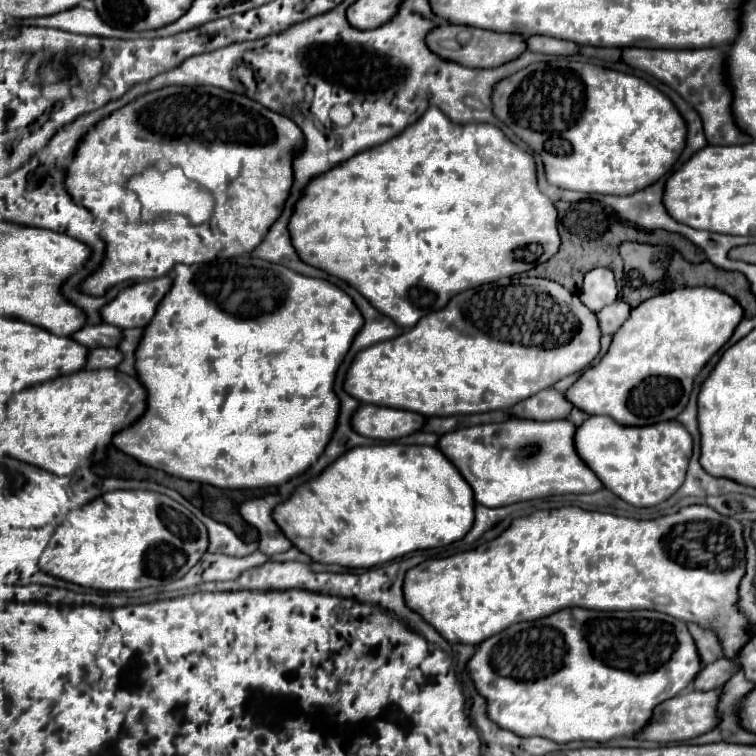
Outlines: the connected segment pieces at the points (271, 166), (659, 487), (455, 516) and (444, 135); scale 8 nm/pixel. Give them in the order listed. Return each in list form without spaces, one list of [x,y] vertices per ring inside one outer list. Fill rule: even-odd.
[[[164,86],[146,92],[108,114],[82,136],[76,154],[66,168],[68,194],[76,204],[92,212],[98,234],[106,244],[100,270],[90,274],[78,290],[90,296],[102,296],[110,286],[124,280],[160,278],[178,262],[198,264],[252,252],[284,208],[292,188],[292,152],[300,146],[302,132],[288,116],[272,112],[244,94],[234,94],[216,86]],[[148,166],[160,166],[160,170],[180,166],[186,176],[212,190],[216,198],[216,214],[212,220],[204,226],[188,226],[188,220],[184,218],[172,218],[172,222],[160,220],[154,224],[140,222],[140,202],[122,186],[134,172],[138,174]]]
[[[590,416],[578,430],[574,438],[576,452],[580,454],[580,460],[586,466],[592,466],[594,474],[600,478],[604,488],[620,496],[624,502],[644,508],[644,506],[656,506],[670,498],[684,482],[686,468],[688,468],[688,458],[692,456],[692,436],[680,426],[680,422],[670,420],[670,422],[658,422],[650,426],[622,426],[616,424],[608,416]]]
[[[378,444],[348,450],[320,476],[300,484],[292,496],[276,506],[272,518],[294,548],[320,564],[372,568],[414,550],[448,546],[460,540],[474,524],[474,494],[462,474],[436,446]]]
[[[430,106],[426,114],[422,114],[414,124],[406,126],[396,138],[390,138],[388,142],[368,148],[352,160],[348,158],[340,166],[334,166],[332,170],[312,178],[308,186],[302,190],[302,198],[296,202],[294,214],[288,222],[288,232],[292,238],[292,246],[296,248],[296,254],[304,258],[306,264],[320,268],[328,274],[334,274],[342,280],[346,280],[350,286],[354,286],[378,312],[392,318],[394,324],[400,328],[412,328],[424,314],[430,310],[440,310],[446,306],[446,302],[452,298],[452,294],[458,294],[460,290],[468,290],[472,286],[480,286],[484,282],[492,282],[496,278],[520,274],[526,270],[532,270],[534,266],[546,262],[558,252],[560,236],[556,230],[556,218],[558,212],[550,198],[546,198],[536,184],[536,166],[528,152],[512,144],[500,128],[486,122],[476,124],[454,124],[448,120],[436,106]]]

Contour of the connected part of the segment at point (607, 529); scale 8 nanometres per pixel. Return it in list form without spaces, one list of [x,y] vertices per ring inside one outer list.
[[[562,506],[562,508],[550,508],[550,510],[538,510],[530,516],[516,518],[508,530],[504,530],[500,536],[496,536],[490,542],[480,544],[478,548],[458,552],[448,558],[438,560],[426,560],[406,572],[404,578],[404,600],[410,610],[416,610],[424,620],[428,620],[430,626],[438,634],[442,634],[444,640],[450,644],[480,644],[484,638],[498,634],[506,630],[508,626],[524,620],[536,620],[544,618],[548,614],[554,614],[556,610],[568,608],[568,606],[580,606],[590,610],[660,610],[668,616],[680,618],[684,622],[700,622],[700,626],[716,626],[720,630],[720,642],[724,642],[726,658],[736,658],[742,646],[748,642],[748,636],[744,632],[744,616],[736,610],[736,586],[740,578],[744,576],[744,538],[742,538],[742,524],[734,518],[718,514],[714,508],[708,506],[686,506],[678,510],[676,514],[660,516],[656,520],[634,520],[634,518],[622,518],[614,514],[602,514],[602,512],[586,512],[576,506]]]

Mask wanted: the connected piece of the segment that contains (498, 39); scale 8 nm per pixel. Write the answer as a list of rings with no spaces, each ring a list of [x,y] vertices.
[[[440,24],[432,28],[426,34],[426,46],[438,54],[444,60],[456,62],[466,68],[492,68],[500,66],[504,62],[510,62],[512,58],[518,58],[520,52],[526,50],[524,38],[518,34],[500,34],[480,28],[468,28],[468,26],[456,26],[456,24]]]

